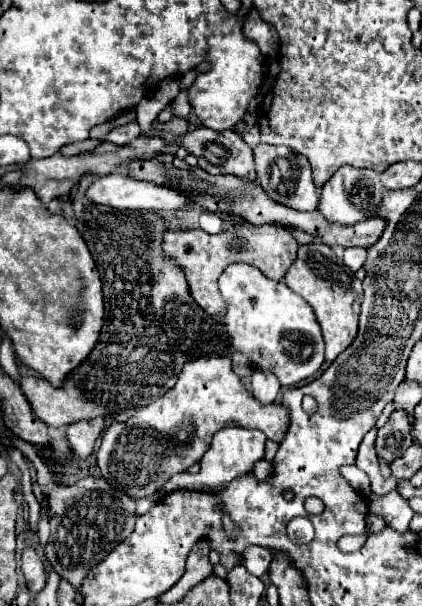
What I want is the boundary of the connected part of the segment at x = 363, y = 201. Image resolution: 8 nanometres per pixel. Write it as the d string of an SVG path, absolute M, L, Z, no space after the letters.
M340 166L332 178L320 188L320 206L318 210L324 214L328 222L334 224L356 224L376 214L380 198L384 194L384 186L380 182L380 174L376 170L356 170L352 166Z

